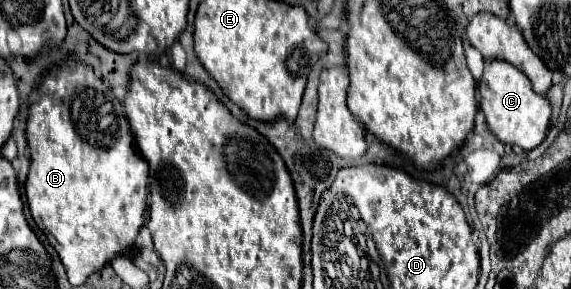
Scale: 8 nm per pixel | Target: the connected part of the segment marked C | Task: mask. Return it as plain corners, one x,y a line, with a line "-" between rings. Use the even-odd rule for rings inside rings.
486,60
484,62
484,76
478,84
482,100
480,110
486,116
486,124
490,132
504,144
520,146
524,152
530,152
538,144
544,142
548,128
550,128
550,102
548,98
536,94
528,86
528,78
512,64
504,60

